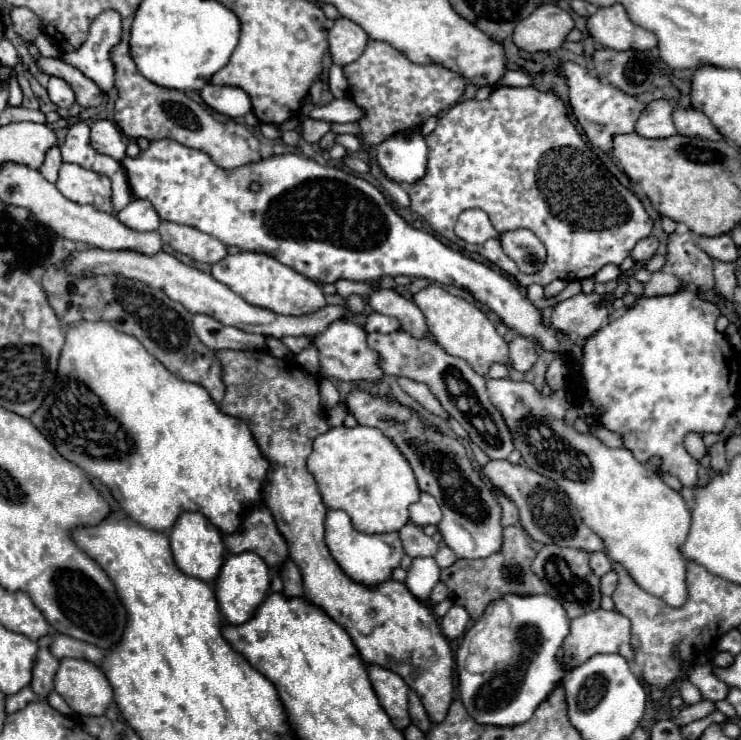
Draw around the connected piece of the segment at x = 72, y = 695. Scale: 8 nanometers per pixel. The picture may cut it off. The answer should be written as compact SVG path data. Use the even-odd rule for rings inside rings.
M82 659L60 661L60 669L56 673L56 693L60 693L78 715L92 717L104 715L114 699L114 691L106 675Z

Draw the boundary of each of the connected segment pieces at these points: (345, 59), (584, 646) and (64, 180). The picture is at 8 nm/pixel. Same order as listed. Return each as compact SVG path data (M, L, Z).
M346 17L336 19L334 29L328 31L332 61L342 67L356 61L362 55L368 39L370 39L368 33L358 23L354 23Z
M592 611L592 615L582 615L580 619L570 621L572 625L572 633L568 633L568 637L564 639L564 665L576 667L580 663L584 663L588 657L596 655L596 653L618 653L622 657L626 657L628 661L634 659L636 651L630 643L632 633L630 633L630 619L618 611Z
M62 163L56 189L74 203L94 205L98 211L112 213L110 183L106 175L94 173L74 163Z

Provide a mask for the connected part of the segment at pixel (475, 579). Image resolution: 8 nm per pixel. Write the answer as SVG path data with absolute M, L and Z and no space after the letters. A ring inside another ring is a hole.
M520 525L506 527L504 529L504 543L502 549L490 557L484 559L458 559L448 571L440 573L440 581L446 583L450 589L448 599L454 605L462 605L472 619L480 619L486 605L500 595L506 593L518 593L518 595L534 595L534 593L546 593L544 583L538 579L538 575L532 571L532 561L536 557L536 551L530 547L530 539L526 531Z

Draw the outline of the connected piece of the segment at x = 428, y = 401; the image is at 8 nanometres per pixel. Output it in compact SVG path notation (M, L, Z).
M398 379L400 387L410 395L414 397L422 407L426 407L428 411L432 411L434 415L442 417L444 421L448 421L448 411L442 407L442 403L432 395L432 391L424 385L424 383L416 383L416 381L410 381L410 379Z

